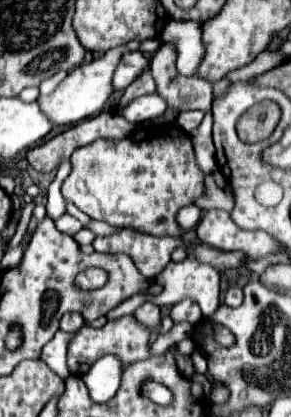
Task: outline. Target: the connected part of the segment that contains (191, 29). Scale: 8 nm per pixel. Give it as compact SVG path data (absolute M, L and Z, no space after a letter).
M170 20L162 32L162 42L174 46L178 74L196 76L196 68L206 52L202 42L202 24L190 20Z

